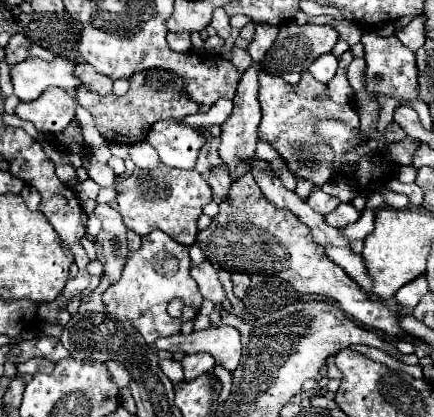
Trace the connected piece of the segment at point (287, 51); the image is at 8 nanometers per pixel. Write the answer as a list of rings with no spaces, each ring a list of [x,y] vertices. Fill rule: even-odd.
[[[289,23],[279,27],[279,35],[273,43],[273,47],[267,51],[265,59],[263,59],[263,71],[271,73],[271,75],[285,75],[291,71],[297,73],[305,73],[307,67],[323,53],[331,53],[331,49],[337,43],[337,31],[329,25],[297,25],[297,23]]]

